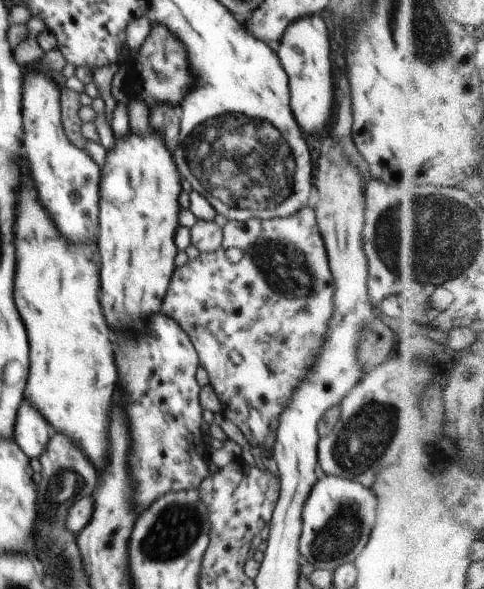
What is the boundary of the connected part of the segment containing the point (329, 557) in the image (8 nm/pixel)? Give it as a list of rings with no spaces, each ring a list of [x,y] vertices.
[[[319,474],[302,511],[301,559],[317,570],[334,572],[340,565],[353,563],[364,550],[375,523],[375,497],[355,480]]]

